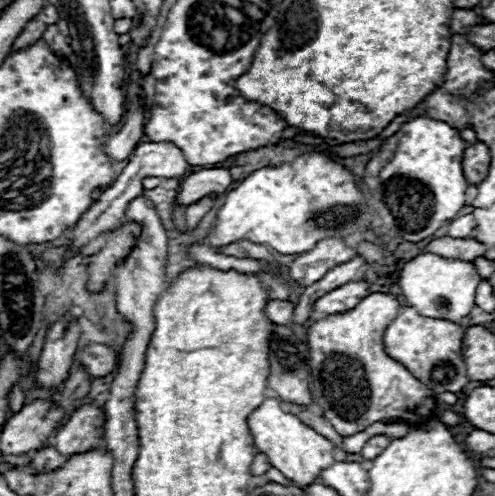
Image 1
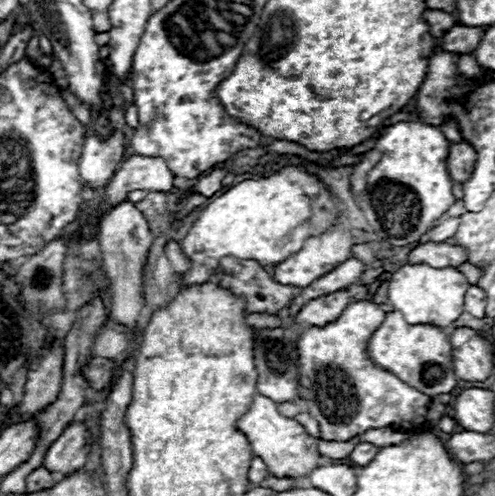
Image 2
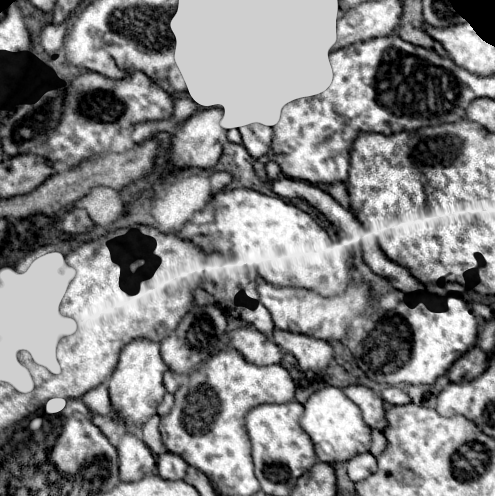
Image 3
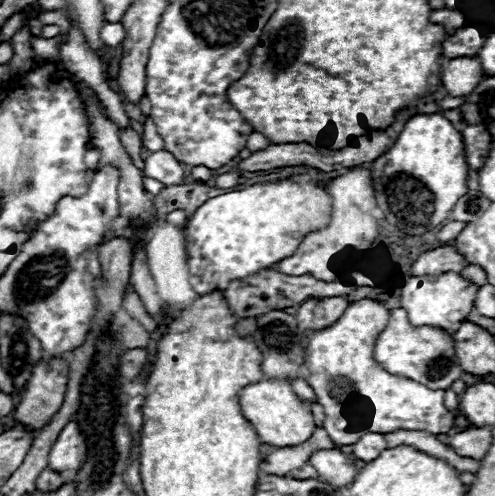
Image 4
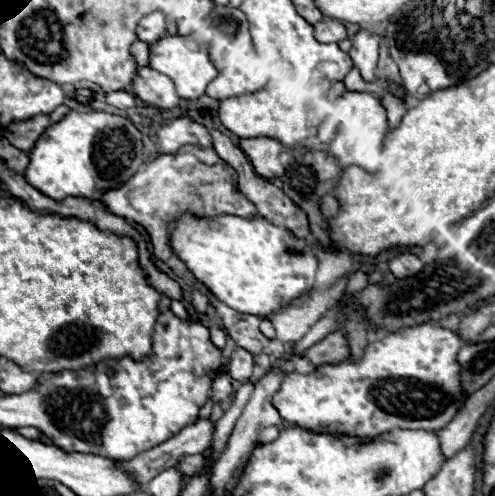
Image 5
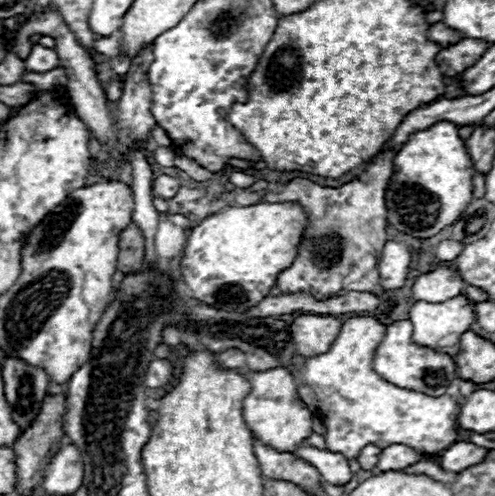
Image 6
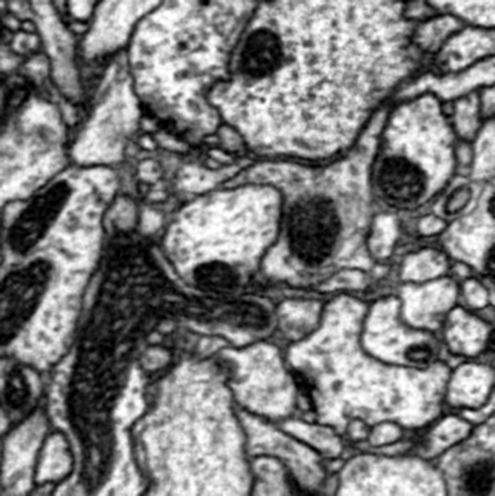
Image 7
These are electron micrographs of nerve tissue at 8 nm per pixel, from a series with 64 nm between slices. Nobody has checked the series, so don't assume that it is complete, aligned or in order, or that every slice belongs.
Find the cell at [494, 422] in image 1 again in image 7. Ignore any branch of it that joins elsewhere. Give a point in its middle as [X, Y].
[470, 385]

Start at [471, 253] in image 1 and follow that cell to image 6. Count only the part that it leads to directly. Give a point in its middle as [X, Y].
[442, 284]

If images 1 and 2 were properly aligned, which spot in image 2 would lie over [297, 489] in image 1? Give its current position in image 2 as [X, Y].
[290, 495]

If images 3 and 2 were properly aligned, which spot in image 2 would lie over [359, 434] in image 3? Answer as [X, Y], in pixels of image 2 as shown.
[449, 284]

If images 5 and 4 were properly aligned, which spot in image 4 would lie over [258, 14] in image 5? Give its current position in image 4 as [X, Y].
[424, 398]

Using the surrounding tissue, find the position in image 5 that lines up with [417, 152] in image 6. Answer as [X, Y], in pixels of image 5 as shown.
[66, 184]

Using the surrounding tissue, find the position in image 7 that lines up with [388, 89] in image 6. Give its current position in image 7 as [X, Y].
[370, 65]

